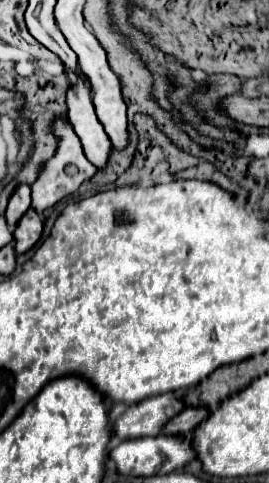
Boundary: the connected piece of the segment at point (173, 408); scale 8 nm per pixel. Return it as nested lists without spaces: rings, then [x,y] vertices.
[[[177,392],[145,398],[131,406],[123,416],[113,422],[113,432],[119,438],[159,436],[165,424],[185,408]]]

